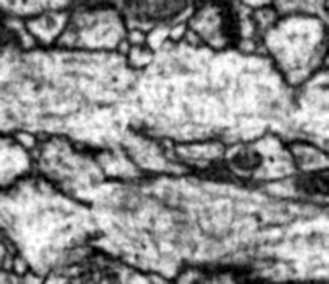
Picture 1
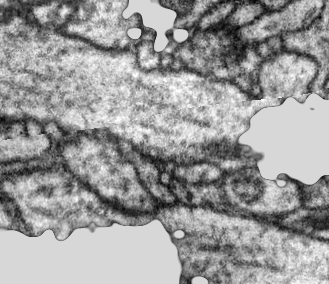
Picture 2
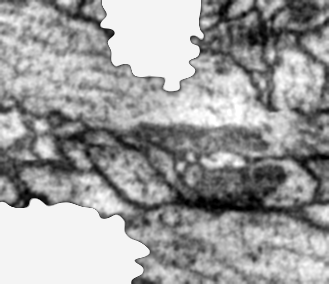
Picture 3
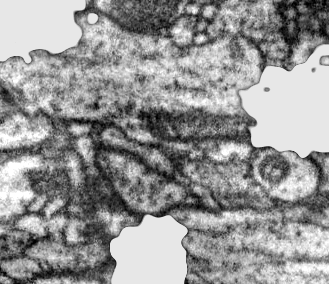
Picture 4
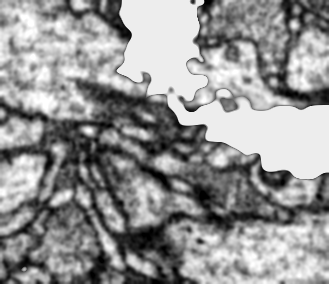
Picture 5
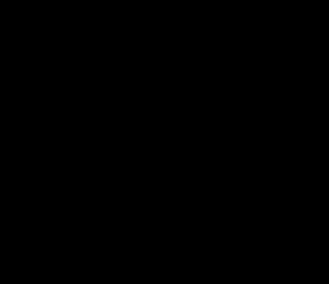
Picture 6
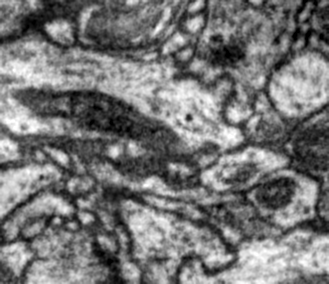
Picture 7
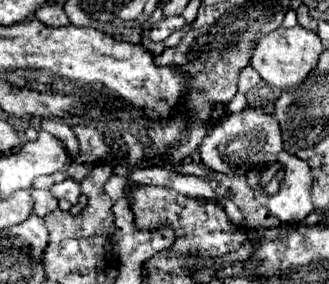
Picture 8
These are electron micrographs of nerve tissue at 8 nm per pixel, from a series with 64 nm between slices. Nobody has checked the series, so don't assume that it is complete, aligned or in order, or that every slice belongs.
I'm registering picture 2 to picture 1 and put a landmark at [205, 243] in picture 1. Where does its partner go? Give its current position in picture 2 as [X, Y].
[194, 261]

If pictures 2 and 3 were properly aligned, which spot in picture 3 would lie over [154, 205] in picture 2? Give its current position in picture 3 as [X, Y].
[164, 190]

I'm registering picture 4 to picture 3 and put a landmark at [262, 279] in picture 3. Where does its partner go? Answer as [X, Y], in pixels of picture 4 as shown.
[278, 268]

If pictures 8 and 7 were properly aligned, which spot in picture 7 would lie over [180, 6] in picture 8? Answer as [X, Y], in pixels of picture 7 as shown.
[186, 24]

